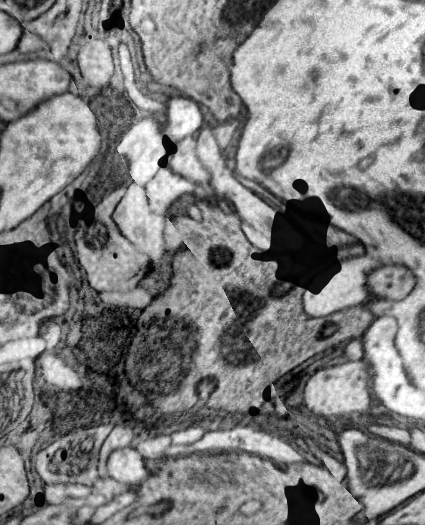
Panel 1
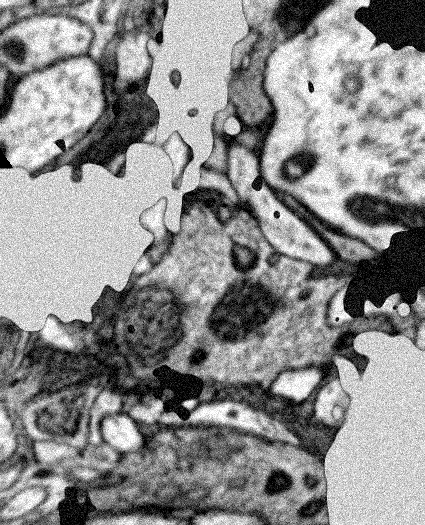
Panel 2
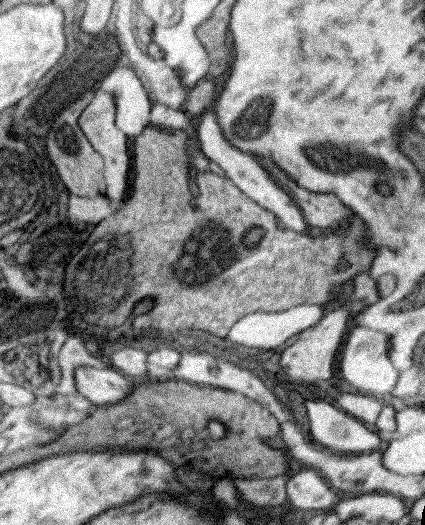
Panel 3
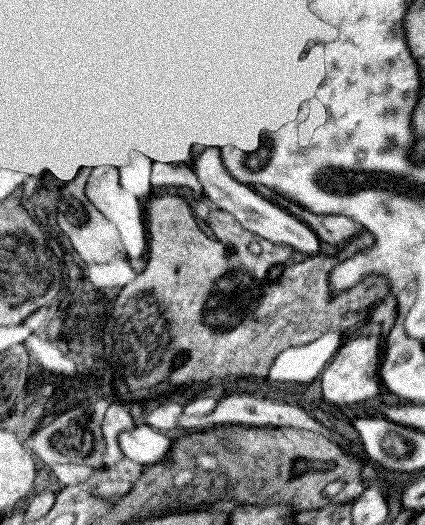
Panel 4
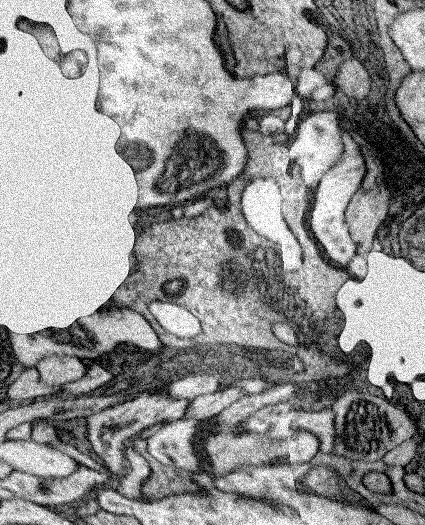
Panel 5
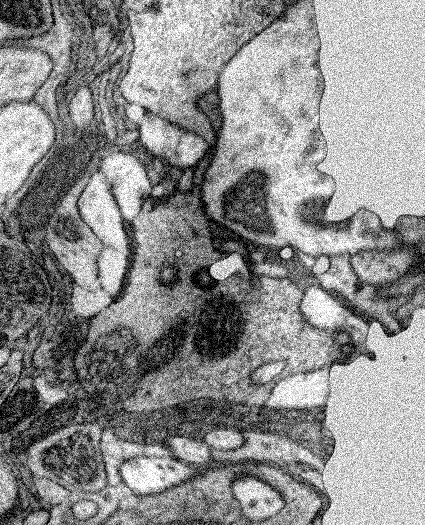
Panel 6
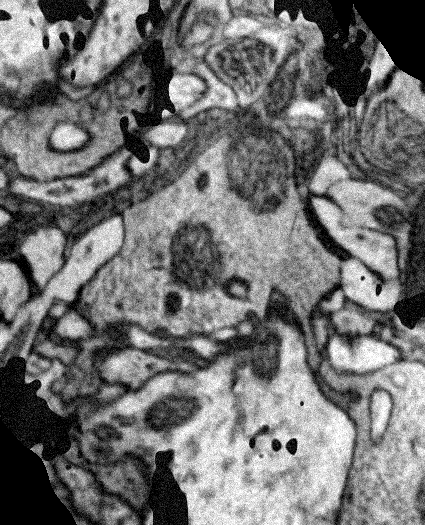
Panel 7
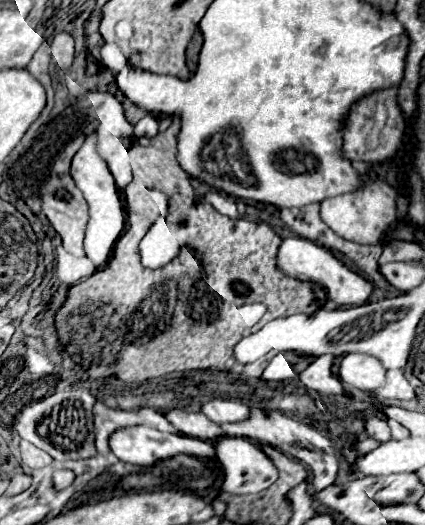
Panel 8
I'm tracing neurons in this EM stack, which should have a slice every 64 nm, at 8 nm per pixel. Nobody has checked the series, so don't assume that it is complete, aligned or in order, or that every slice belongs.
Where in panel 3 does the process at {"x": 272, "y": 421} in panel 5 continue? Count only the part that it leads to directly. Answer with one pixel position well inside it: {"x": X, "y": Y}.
{"x": 102, "y": 387}

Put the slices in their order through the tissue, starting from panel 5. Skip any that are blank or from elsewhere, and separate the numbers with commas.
5, 8, 6, 7, 3, 4, 2, 1

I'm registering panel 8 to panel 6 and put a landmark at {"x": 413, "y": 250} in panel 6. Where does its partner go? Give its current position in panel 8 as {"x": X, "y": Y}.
{"x": 391, "y": 201}

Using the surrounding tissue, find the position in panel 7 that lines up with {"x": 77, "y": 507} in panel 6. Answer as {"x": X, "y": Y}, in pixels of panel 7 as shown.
{"x": 213, "y": 26}

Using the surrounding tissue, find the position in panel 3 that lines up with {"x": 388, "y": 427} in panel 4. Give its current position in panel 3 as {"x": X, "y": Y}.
{"x": 338, "y": 411}

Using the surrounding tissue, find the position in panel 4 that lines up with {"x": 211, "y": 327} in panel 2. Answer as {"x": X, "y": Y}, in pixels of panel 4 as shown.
{"x": 209, "y": 324}

